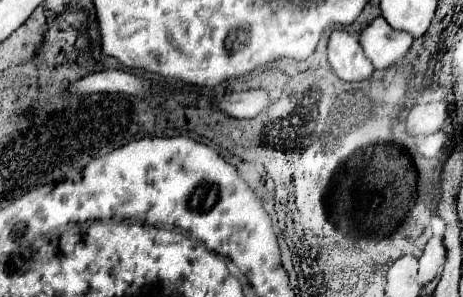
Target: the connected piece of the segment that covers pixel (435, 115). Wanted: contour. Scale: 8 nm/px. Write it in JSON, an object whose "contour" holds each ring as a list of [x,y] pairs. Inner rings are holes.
{"contour":[[[445,101],[415,105],[407,117],[407,133],[411,133],[413,137],[435,133],[441,129],[445,119],[447,119],[447,103]]]}

